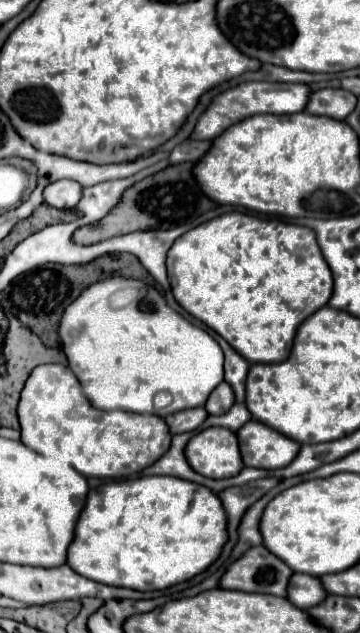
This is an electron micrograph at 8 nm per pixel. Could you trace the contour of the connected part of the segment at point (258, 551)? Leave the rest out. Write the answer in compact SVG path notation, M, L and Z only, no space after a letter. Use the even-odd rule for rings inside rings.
M264 546L250 548L250 552L230 564L220 580L220 588L286 596L292 574L294 570Z

